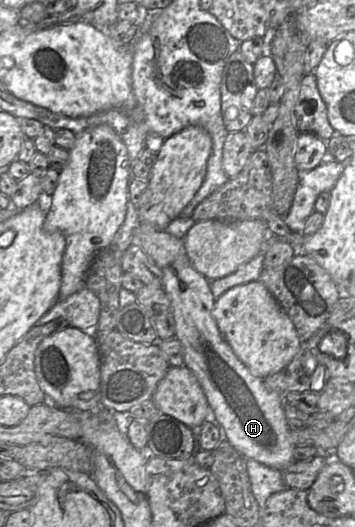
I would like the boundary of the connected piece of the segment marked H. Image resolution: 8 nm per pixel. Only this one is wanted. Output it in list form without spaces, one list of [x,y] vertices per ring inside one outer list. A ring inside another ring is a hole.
[[[185,254],[162,270],[162,286],[169,298],[175,320],[175,337],[183,348],[184,365],[200,383],[210,407],[214,421],[223,430],[229,443],[244,457],[254,459],[274,469],[283,470],[294,461],[292,428],[283,409],[283,395],[268,389],[264,378],[254,376],[248,367],[235,355],[223,338],[213,318],[215,298],[207,278],[197,272]]]

